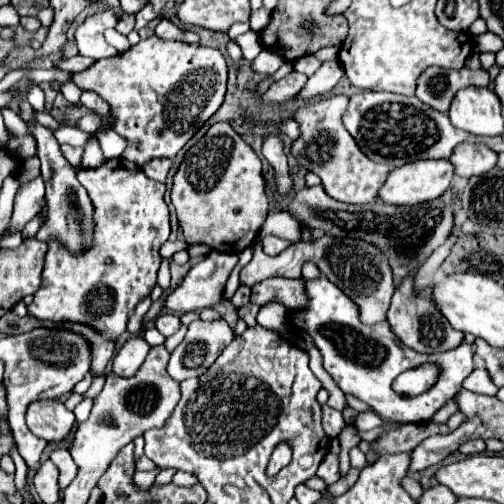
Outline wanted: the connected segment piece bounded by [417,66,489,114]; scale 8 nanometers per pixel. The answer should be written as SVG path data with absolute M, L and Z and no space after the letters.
M431 66L429 70L425 70L425 74L421 74L417 82L417 98L427 106L431 106L433 110L447 114L451 100L465 86L487 88L489 74L485 70L469 70L469 68L445 70Z

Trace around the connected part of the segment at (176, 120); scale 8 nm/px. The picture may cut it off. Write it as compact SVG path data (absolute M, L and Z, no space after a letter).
M153 36L137 42L123 54L97 60L91 68L77 72L73 82L81 90L93 90L105 102L109 102L109 116L115 118L113 130L127 140L123 158L143 166L153 158L173 158L187 144L187 140L217 112L227 84L223 82L223 76L227 76L227 64L219 50L185 42L161 42L161 38Z

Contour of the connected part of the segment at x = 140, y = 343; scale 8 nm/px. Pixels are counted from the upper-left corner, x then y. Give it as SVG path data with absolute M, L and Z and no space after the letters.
M133 336L129 338L123 348L117 352L117 356L113 358L113 372L121 374L121 376L133 376L139 366L145 362L147 354L149 354L149 344L145 342L143 336Z

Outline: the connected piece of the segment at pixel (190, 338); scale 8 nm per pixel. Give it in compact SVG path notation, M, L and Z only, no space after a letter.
M223 318L213 322L191 322L187 336L171 354L167 372L177 382L201 376L217 360L217 356L231 344L233 338L235 336L231 336L231 328L229 324L225 324Z

